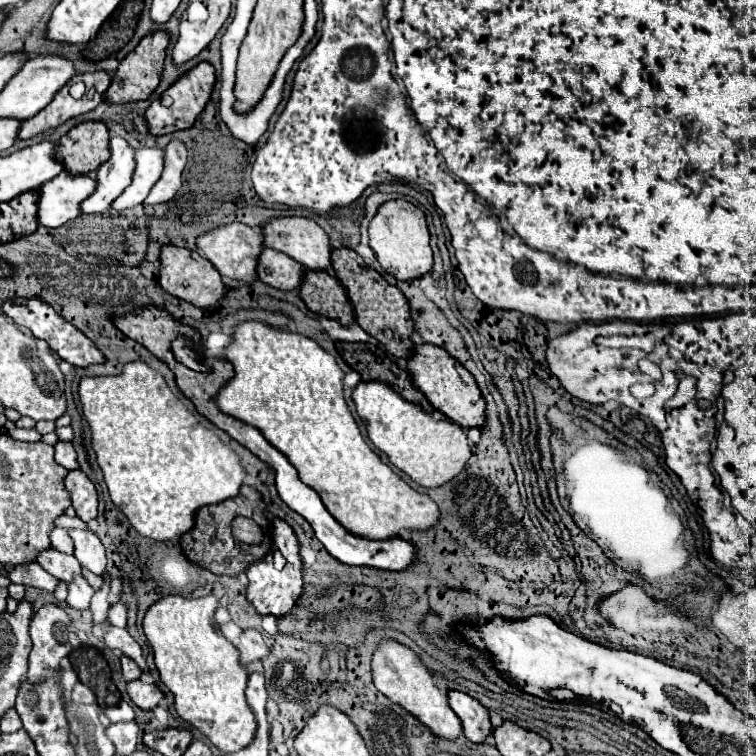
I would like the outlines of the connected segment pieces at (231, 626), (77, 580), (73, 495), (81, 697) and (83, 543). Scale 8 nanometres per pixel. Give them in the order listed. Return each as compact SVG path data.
M234 622L222 624L220 628L222 628L222 634L224 634L224 636L226 636L230 642L236 642L236 640L242 636L242 632L244 632L244 630L242 630L238 624L234 624Z
M74 576L74 580L68 584L68 598L66 598L66 602L68 602L72 608L84 610L84 608L90 606L92 594L94 594L92 586L90 586L82 576Z
M70 470L64 478L64 486L70 494L70 500L78 518L84 522L94 520L96 508L98 508L98 496L90 478L82 470Z
M76 682L76 686L72 688L72 700L76 704L94 704L96 702L94 692L88 686L84 686L82 682Z
M68 530L74 542L74 556L82 566L86 566L94 574L102 574L106 566L106 554L100 538L92 530Z

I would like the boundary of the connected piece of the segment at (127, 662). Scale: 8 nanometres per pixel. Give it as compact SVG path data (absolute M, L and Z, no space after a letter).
M122 656L120 660L122 660L122 674L124 674L124 678L126 678L128 682L130 682L130 680L138 680L138 678L142 676L140 668L136 666L136 662L134 662L132 658L126 658L126 656Z

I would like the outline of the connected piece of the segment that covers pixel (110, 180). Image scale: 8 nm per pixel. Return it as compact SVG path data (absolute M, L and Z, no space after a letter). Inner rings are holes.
M114 136L110 140L110 150L112 150L110 160L96 170L98 178L96 192L90 198L86 198L86 202L82 202L84 214L100 214L110 210L112 202L132 182L136 166L134 148L122 136Z

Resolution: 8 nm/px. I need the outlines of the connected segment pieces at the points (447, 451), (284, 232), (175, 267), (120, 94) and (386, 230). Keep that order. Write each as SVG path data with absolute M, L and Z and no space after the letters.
M360 382L352 392L352 400L356 404L358 416L366 422L372 444L382 450L396 468L406 472L420 486L436 488L446 484L462 472L464 464L472 456L464 428L438 412L430 414L420 406L402 400L386 384Z
M280 216L280 218L270 218L264 222L262 226L262 236L264 236L264 244L268 248L274 248L278 252L288 254L290 258L294 258L296 262L300 262L304 268L308 270L330 270L330 240L328 234L310 218L302 218L302 216Z
M164 244L160 250L160 284L162 288L176 296L182 298L198 308L206 308L212 306L220 300L220 296L224 294L224 284L222 284L222 276L218 274L218 270L196 250L188 250L188 248L178 248L178 246L168 246Z
M158 30L154 34L148 34L140 40L140 44L134 48L134 52L130 52L118 66L112 84L106 92L106 98L114 104L122 104L122 102L134 102L134 100L146 100L160 84L160 76L162 76L162 68L164 68L164 58L166 58L166 48L170 44L170 34L164 30Z
M388 200L384 202L374 218L368 224L370 248L374 250L384 272L392 274L396 280L414 280L422 278L432 268L432 250L426 218L422 210L406 200Z

